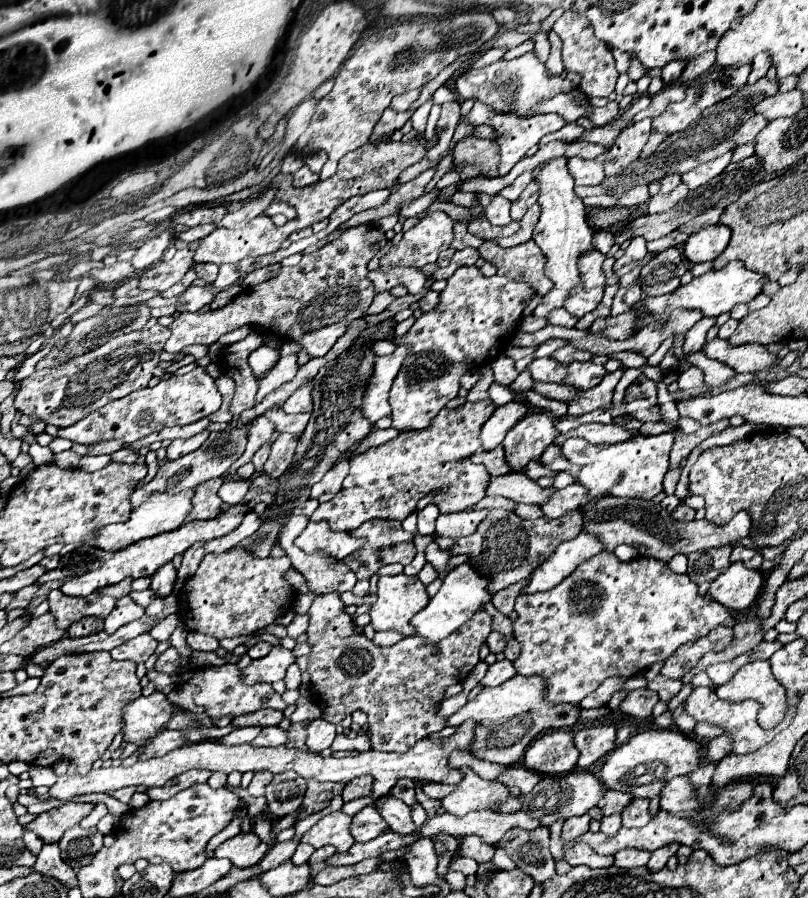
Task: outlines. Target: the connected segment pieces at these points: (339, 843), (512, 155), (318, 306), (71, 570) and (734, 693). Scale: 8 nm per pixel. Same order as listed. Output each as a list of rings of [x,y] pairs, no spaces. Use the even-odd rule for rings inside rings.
[[[342,810],[338,812],[330,812],[328,816],[324,816],[318,824],[314,824],[304,836],[302,842],[312,844],[314,848],[332,844],[336,846],[338,852],[346,852],[350,848],[352,834],[348,832],[348,824],[352,822],[352,816],[344,814]]]
[[[474,104],[474,108],[468,112],[466,116],[468,124],[488,124],[494,130],[494,142],[500,146],[500,162],[498,162],[498,176],[506,176],[512,166],[524,158],[524,154],[528,152],[528,148],[536,146],[540,142],[540,138],[548,132],[556,132],[564,126],[564,120],[558,114],[538,114],[538,116],[530,116],[530,118],[518,118],[514,114],[496,114],[492,112],[486,104]]]
[[[356,226],[340,234],[338,240],[322,246],[316,252],[304,254],[300,264],[286,266],[282,272],[254,288],[244,288],[230,304],[206,312],[182,312],[170,324],[172,336],[164,350],[180,352],[192,344],[214,344],[226,332],[240,326],[252,326],[284,340],[294,340],[304,346],[310,356],[324,356],[334,342],[346,332],[352,320],[358,320],[374,298],[372,282],[368,280],[368,262],[386,246],[388,238],[376,226]]]
[[[236,504],[236,506],[226,506],[224,512],[216,518],[216,520],[192,520],[188,524],[184,524],[178,530],[172,532],[164,532],[158,536],[152,536],[150,540],[140,540],[140,544],[132,544],[120,552],[104,552],[98,550],[94,546],[82,546],[70,554],[64,554],[60,558],[58,568],[46,572],[38,584],[44,584],[48,580],[62,580],[64,586],[60,588],[64,594],[68,596],[88,596],[90,592],[116,584],[124,578],[144,578],[144,576],[152,576],[156,572],[156,568],[164,566],[166,562],[172,562],[172,558],[176,554],[184,554],[194,542],[208,542],[214,538],[220,538],[228,532],[232,532],[240,520],[244,516],[244,504]]]
[[[756,660],[742,666],[730,682],[718,688],[718,696],[730,702],[742,702],[748,698],[760,702],[762,712],[758,712],[758,724],[762,728],[774,728],[780,724],[788,708],[786,690],[774,678],[768,660]]]

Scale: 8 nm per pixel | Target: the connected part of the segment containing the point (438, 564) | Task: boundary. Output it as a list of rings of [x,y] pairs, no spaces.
[[[430,542],[430,546],[426,548],[426,560],[436,568],[440,578],[444,578],[448,574],[448,558],[450,556],[446,552],[442,552],[436,542]]]

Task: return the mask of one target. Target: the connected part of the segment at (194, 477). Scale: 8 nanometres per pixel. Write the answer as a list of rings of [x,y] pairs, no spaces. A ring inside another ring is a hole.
[[[242,426],[242,428],[226,428],[224,430],[224,440],[220,438],[220,432],[212,432],[208,436],[208,440],[196,450],[196,452],[190,452],[178,460],[172,460],[172,462],[162,462],[160,464],[160,470],[156,474],[156,478],[152,482],[148,482],[146,486],[140,486],[134,490],[130,502],[132,506],[140,506],[146,498],[150,498],[150,494],[154,492],[168,492],[168,494],[178,494],[182,490],[188,490],[188,488],[194,488],[196,484],[204,482],[204,480],[210,480],[210,478],[216,478],[216,476],[222,476],[244,452],[244,446],[248,442],[248,430],[250,426]]]

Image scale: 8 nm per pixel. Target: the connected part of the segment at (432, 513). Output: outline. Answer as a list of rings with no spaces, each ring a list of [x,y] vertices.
[[[428,504],[424,510],[418,512],[418,534],[430,536],[434,534],[434,522],[438,518],[438,508],[434,504]]]

